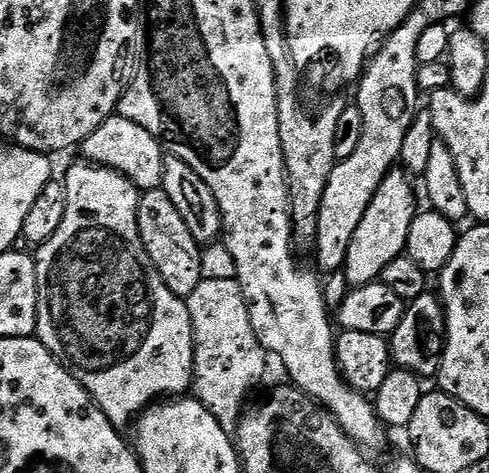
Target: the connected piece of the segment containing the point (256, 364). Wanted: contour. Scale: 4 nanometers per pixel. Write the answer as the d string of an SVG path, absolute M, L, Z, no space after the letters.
M204 277L185 301L194 332L192 393L222 430L233 436L245 408L247 390L264 374L268 355L253 332L238 279Z

